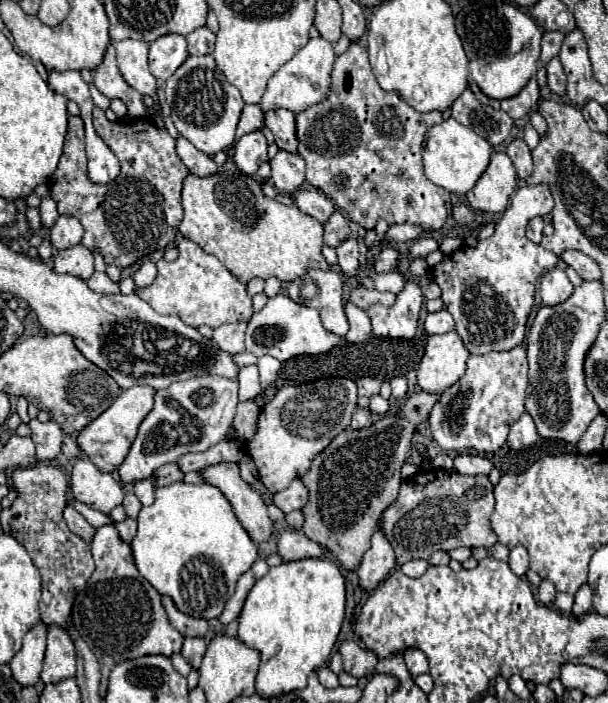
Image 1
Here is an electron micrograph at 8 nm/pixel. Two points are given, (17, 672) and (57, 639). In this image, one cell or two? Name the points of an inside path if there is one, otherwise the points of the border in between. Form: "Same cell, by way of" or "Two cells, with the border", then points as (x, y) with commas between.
Two cells, with the border (41, 679), (40, 676), (43, 670), (43, 663), (46, 651), (46, 640), (49, 627)

